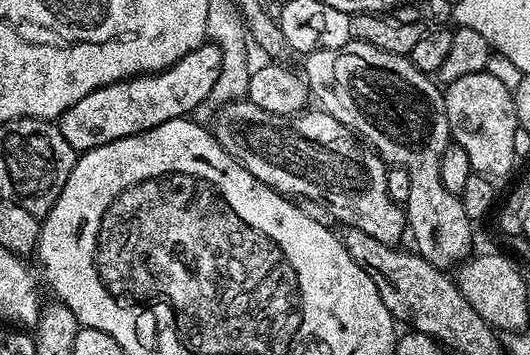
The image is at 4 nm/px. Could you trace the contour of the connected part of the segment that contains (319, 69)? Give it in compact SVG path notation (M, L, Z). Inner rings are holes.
M355 41L342 45L338 49L318 49L317 51L309 51L303 56L304 59L304 71L302 70L303 78L308 84L308 89L313 100L316 99L319 106L330 117L334 117L338 120L343 127L348 128L353 135L359 137L371 150L375 151L385 164L401 167L406 169L406 177L410 177L410 197L406 204L406 223L410 228L410 239L416 242L414 251L420 255L430 265L434 265L439 268L443 268L446 263L454 263L453 265L460 265L469 258L472 250L472 227L474 227L473 220L466 217L466 209L462 209L462 201L460 196L450 193L450 189L446 189L446 185L442 185L442 153L446 153L450 142L450 132L448 129L448 118L446 117L446 105L444 104L443 90L435 82L431 83L429 76L425 72L420 71L414 66L411 58L395 55L394 53L386 53L382 49L374 49L374 45L366 45L365 43L357 43Z

